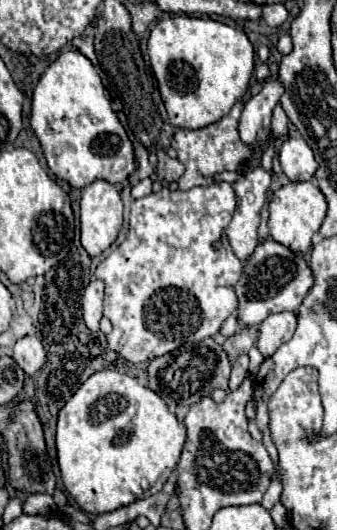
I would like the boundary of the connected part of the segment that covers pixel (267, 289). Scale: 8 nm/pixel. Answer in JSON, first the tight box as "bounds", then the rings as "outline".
{"bounds":[236,239,314,327],"outline":[[[266,239],[258,243],[252,257],[244,261],[244,275],[236,283],[238,321],[242,325],[256,327],[272,313],[298,311],[300,303],[304,301],[312,285],[314,285],[314,275],[306,265],[306,261],[302,259],[302,255],[298,255],[298,269],[296,269],[296,253],[272,239]]]}

